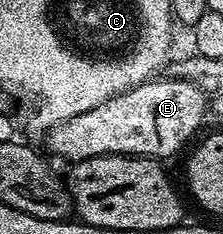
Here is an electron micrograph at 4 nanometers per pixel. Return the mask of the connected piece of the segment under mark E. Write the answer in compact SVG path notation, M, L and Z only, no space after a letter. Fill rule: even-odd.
M150 78L145 83L127 90L122 96L113 96L107 102L79 114L75 118L65 120L44 133L45 144L57 156L68 162L86 160L96 156L143 156L146 158L162 158L173 156L197 131L207 116L207 96L198 84L186 80L172 78Z

